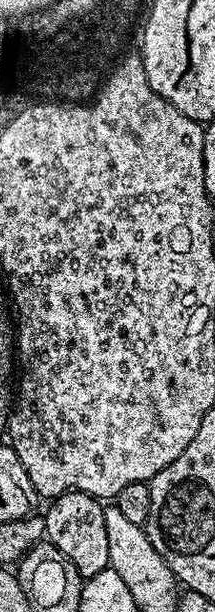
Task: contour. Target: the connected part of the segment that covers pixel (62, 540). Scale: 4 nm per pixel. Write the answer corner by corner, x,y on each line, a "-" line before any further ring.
66,492
63,496
55,496
51,504
54,505
44,512
45,539
55,544
70,559
84,578
95,576
100,574
100,570
109,568
108,530
104,522
106,508
95,497
83,492

